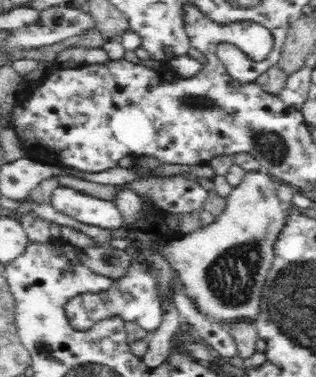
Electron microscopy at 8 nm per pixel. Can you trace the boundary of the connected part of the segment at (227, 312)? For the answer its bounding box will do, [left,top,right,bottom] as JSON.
[150,171,289,325]

